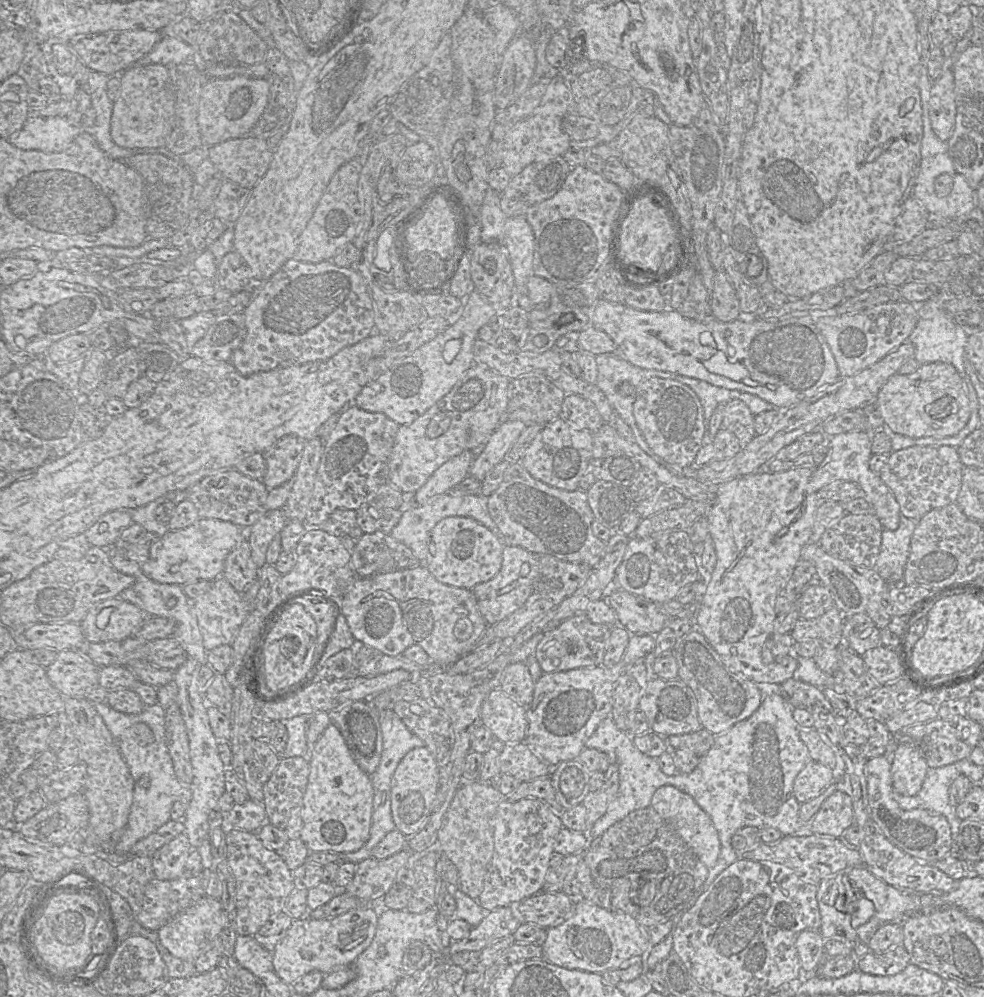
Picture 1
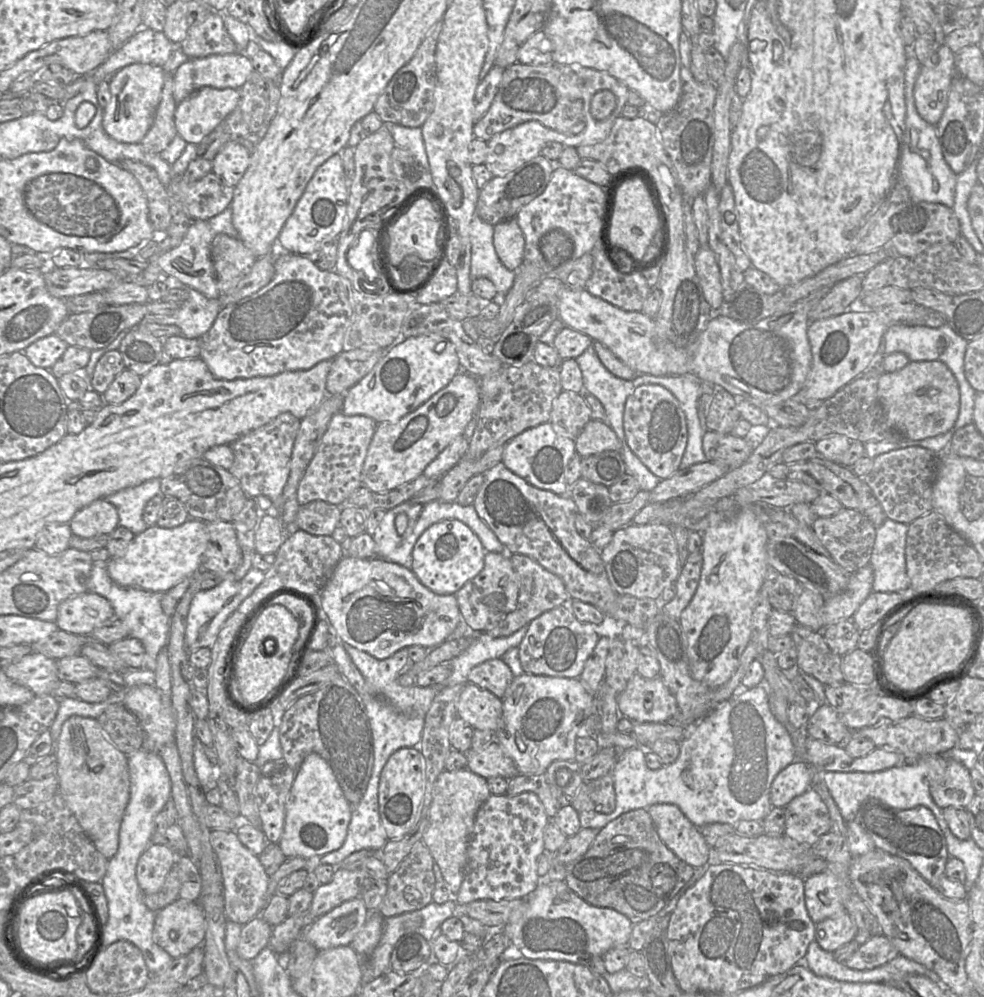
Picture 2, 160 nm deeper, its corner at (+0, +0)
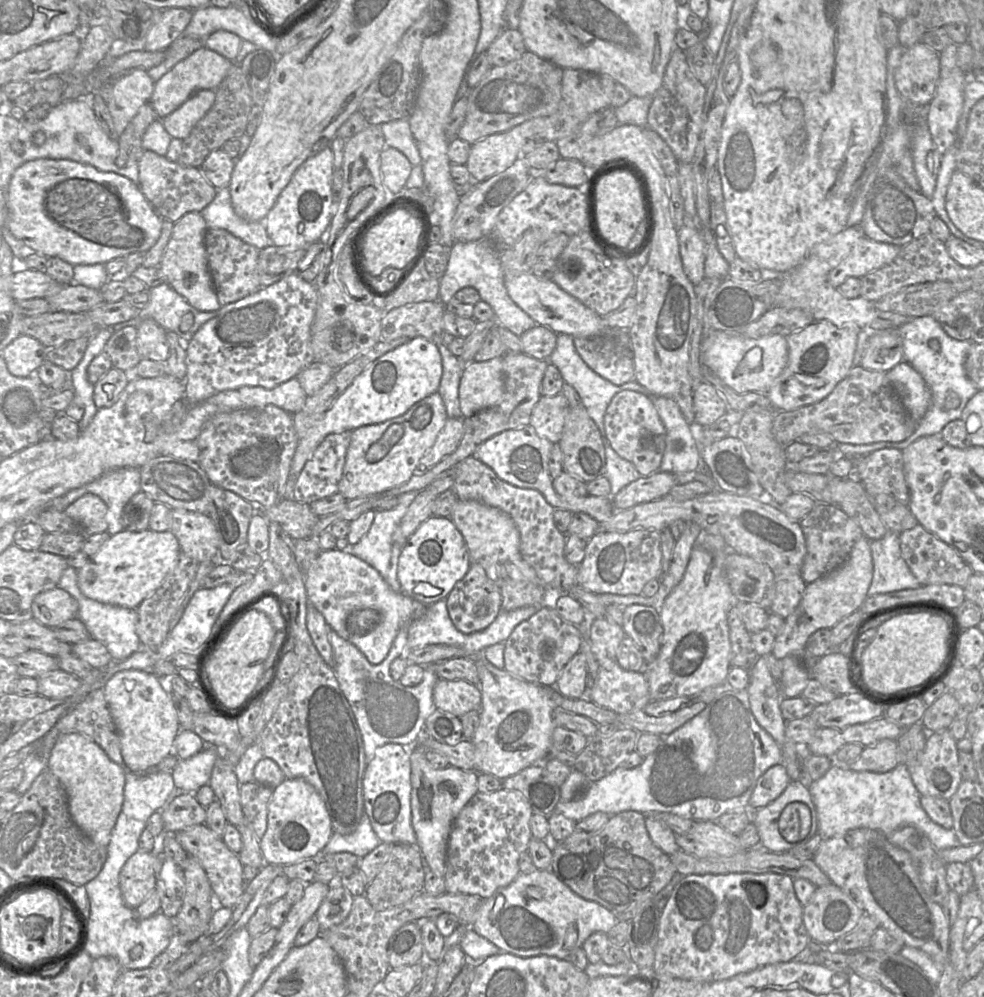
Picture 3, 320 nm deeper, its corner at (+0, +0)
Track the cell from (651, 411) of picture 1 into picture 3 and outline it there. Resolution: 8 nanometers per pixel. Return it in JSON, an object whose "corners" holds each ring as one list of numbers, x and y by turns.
{"corners":[[630,390,617,393,606,409,604,428,613,450,631,462,642,477,659,471,666,449,666,428,647,395]]}

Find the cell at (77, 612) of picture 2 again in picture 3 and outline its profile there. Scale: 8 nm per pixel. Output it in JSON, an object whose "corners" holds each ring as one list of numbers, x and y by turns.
{"corners":[[53,588,39,593,33,600,33,619,48,627,77,618,79,604,68,592]]}

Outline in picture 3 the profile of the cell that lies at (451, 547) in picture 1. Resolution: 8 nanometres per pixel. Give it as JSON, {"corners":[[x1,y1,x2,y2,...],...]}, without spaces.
{"corners":[[432,516,407,539,399,561,397,576,401,593,430,605,446,599,453,587,471,567,465,540,449,517]]}

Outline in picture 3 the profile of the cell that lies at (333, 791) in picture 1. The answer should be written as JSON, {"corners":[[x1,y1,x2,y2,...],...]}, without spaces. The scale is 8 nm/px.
{"corners":[[285,778,282,783,273,788,268,803,267,829,260,838,260,849,267,864,287,865,317,857,333,834,331,821,325,804,315,788,303,778]]}

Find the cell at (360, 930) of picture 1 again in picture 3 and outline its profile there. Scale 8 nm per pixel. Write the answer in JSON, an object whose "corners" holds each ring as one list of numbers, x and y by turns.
{"corners":[[338,874,328,885,329,891,316,912,320,931,342,923,353,903,353,895,342,885]]}

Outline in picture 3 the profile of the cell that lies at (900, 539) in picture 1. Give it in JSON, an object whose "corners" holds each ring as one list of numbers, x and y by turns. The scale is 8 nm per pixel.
{"corners":[[887,531,882,538,870,540,870,549,873,578,868,596,921,586,902,557,899,533]]}

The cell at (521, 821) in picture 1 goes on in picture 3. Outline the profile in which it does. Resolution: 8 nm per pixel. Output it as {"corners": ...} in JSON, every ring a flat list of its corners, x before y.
{"corners":[[500,788,487,793,478,791,457,815,449,834,444,875,446,892,478,895,487,899,498,889,510,885,520,874,519,858,527,852,529,841,533,837,530,829,532,815,529,802,519,790]]}

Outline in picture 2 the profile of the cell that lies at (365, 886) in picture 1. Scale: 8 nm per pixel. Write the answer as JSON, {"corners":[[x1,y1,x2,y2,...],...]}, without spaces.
{"corners":[[338,868,329,883,321,884,313,892,308,913,317,919,343,902,359,897,363,881,367,877,370,877,368,873,359,868]]}

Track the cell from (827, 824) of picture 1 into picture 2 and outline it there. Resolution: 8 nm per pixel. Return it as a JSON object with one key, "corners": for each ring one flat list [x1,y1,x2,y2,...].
{"corners":[[811,787,793,798,785,808,784,835,799,844,811,846,831,830,828,808]]}

